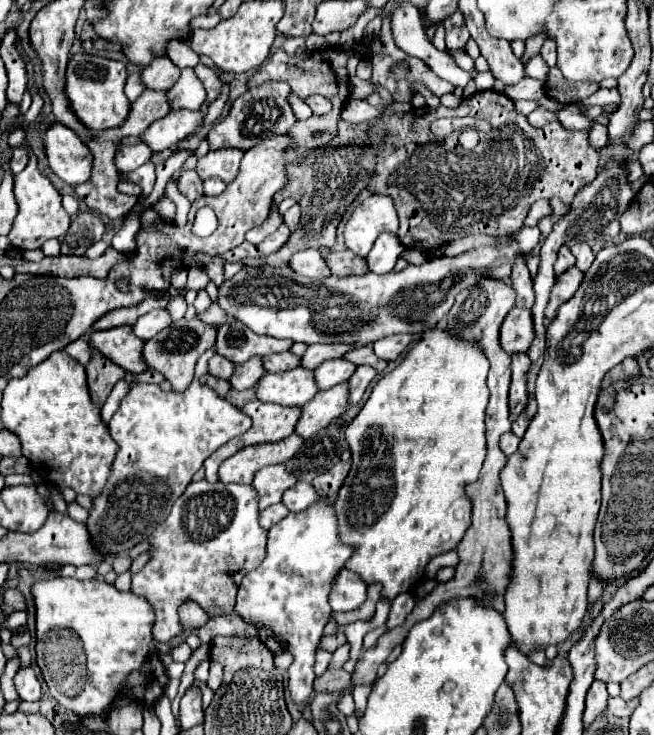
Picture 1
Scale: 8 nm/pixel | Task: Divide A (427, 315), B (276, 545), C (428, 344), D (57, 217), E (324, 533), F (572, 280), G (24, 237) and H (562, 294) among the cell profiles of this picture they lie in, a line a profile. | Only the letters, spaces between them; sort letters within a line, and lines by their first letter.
A
B E
C
D G
F H

